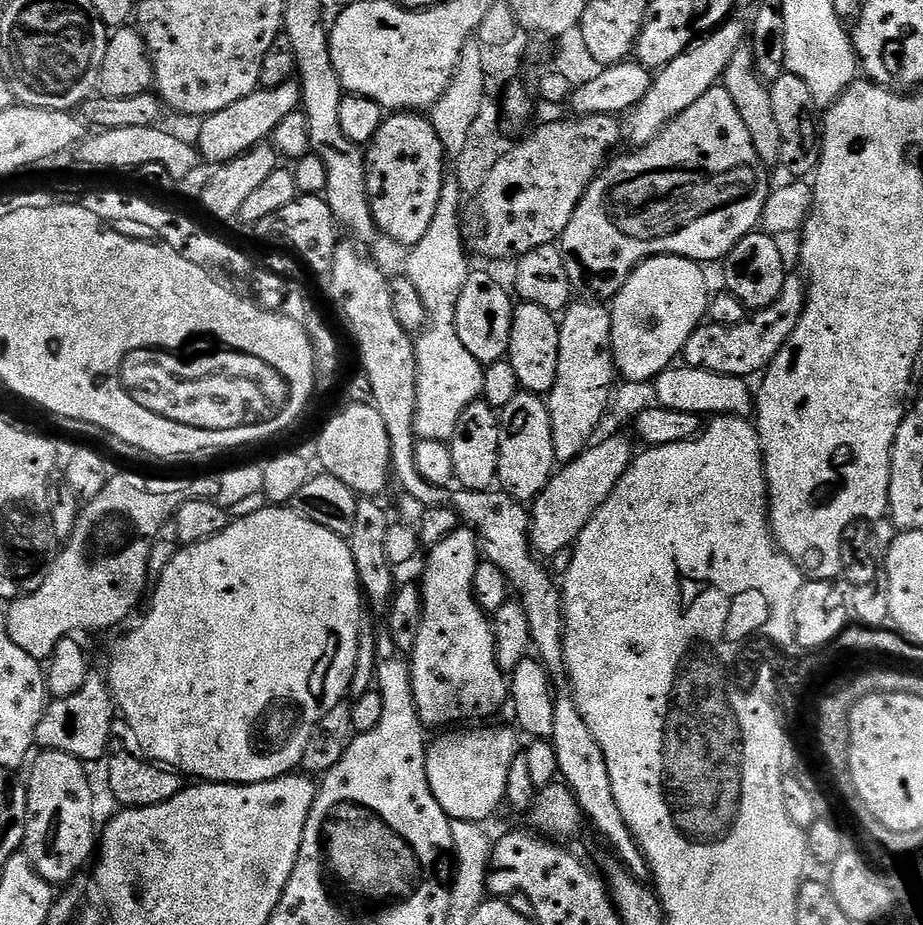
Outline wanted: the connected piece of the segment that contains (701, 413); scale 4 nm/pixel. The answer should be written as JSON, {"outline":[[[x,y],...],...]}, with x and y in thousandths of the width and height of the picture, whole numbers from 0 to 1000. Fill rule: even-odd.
{"outline":[[[729,396],[723,398],[709,412],[711,418],[710,436],[717,441],[726,443],[739,443],[743,448],[752,448],[759,452],[770,452],[772,450],[804,450],[814,451],[817,445],[817,424],[813,418],[811,412],[805,406],[792,406],[791,404],[778,404],[769,400],[761,400],[759,398],[746,398],[744,396]]]}

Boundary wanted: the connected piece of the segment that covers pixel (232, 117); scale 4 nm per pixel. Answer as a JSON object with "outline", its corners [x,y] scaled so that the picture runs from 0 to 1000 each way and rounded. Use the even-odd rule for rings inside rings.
{"outline":[[[321,89],[278,97],[267,106],[258,106],[254,115],[245,115],[245,119],[236,119],[216,131],[217,144],[210,150],[216,172],[226,173],[226,178],[237,179],[258,171],[267,162],[287,155],[298,144],[299,137],[325,116],[325,93]]]}

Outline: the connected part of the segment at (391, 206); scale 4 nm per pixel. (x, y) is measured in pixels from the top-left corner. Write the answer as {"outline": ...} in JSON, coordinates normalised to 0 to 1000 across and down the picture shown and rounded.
{"outline":[[[433,119],[421,124],[414,132],[410,145],[405,145],[402,156],[397,160],[399,179],[399,212],[403,215],[403,230],[408,248],[427,262],[445,266],[457,262],[470,230],[475,227],[475,214],[479,214],[481,183],[481,155],[475,149],[467,129],[451,119]]]}

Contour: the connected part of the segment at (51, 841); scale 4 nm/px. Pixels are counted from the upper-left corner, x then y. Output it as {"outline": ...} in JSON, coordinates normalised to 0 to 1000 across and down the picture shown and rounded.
{"outline":[[[48,811],[42,815],[39,823],[34,823],[35,831],[28,838],[30,888],[24,921],[49,954],[64,958],[80,950],[105,920],[104,869],[100,866],[100,848],[91,831],[94,829],[88,823],[70,813]]]}

